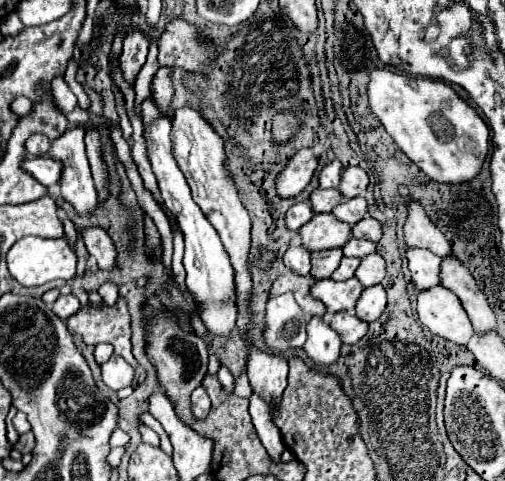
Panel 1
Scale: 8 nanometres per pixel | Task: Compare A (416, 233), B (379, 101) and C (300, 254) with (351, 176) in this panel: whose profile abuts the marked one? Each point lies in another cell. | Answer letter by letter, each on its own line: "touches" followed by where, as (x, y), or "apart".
A: apart
B: apart
C: apart

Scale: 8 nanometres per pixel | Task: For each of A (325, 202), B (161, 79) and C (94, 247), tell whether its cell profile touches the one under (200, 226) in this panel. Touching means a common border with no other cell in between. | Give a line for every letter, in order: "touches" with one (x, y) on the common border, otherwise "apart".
A: apart
B: touches (167, 117)
C: apart

